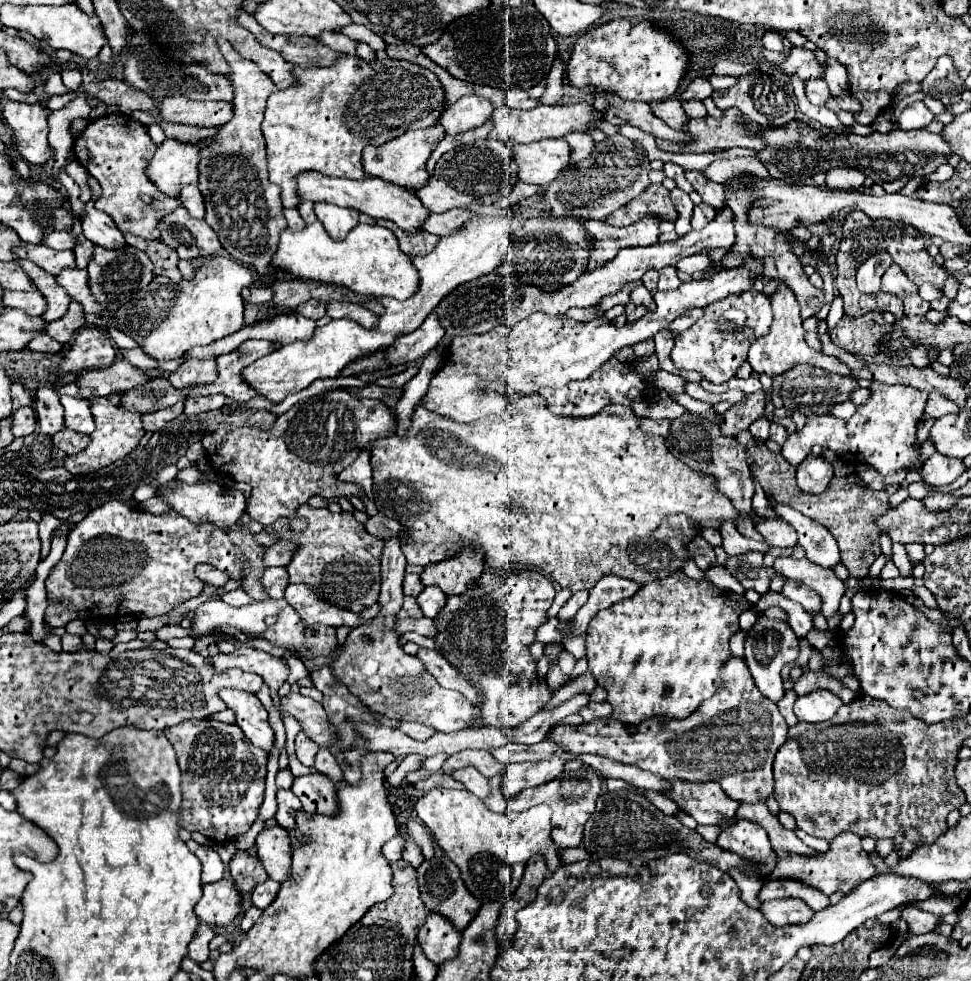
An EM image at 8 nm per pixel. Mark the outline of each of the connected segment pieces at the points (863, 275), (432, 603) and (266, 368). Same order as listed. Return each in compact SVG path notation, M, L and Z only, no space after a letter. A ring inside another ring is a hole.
M877 252L873 256L869 256L857 272L857 286L861 292L865 294L875 294L881 290L881 276L885 274L885 270L893 264L891 256L887 252Z
M429 586L429 588L425 588L425 590L417 596L417 602L419 602L419 606L421 606L421 610L423 610L423 614L425 614L427 618L435 618L435 616L443 610L445 598L447 598L447 594L443 594L443 592L441 592L439 588L435 588L435 586Z
M519 210L515 218L491 218L491 216L473 218L471 222L465 224L463 230L441 238L433 252L413 258L413 266L421 276L419 292L403 302L379 298L379 302L385 306L385 314L379 316L379 326L375 330L365 330L363 326L353 322L349 324L349 318L331 320L329 324L317 328L311 340L285 344L273 354L267 354L265 358L259 358L251 366L247 366L241 372L245 382L249 382L249 386L253 386L253 390L257 390L259 396L267 398L273 404L279 404L287 394L301 392L303 388L307 388L311 382L319 378L335 378L349 362L369 356L375 350L389 348L399 334L417 330L417 326L421 326L421 322L431 314L431 310L459 284L491 274L511 248L513 240L509 236L515 234L515 230L519 230L527 218L547 218L547 216L537 210Z

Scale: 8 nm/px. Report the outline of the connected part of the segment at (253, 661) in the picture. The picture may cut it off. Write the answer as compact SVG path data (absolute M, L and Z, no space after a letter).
M239 646L233 654L213 656L211 662L215 666L215 672L225 672L229 668L239 668L243 672L259 674L263 678L263 682L269 686L269 694L271 694L275 704L279 702L277 690L281 688L281 684L289 676L289 666L285 664L283 658L275 658L275 656L271 656L263 650L247 648L247 646Z

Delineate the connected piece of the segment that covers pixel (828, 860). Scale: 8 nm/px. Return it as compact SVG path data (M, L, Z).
M843 832L837 838L833 838L831 850L825 852L825 854L817 854L817 856L809 856L809 858L805 858L805 856L789 856L789 858L777 860L777 866L775 866L769 880L781 878L781 876L783 878L795 878L795 880L801 880L801 882L805 882L809 886L815 886L823 894L831 896L833 892L849 894L862 882L878 875L877 868L869 862L869 854L861 848L861 838L857 834Z

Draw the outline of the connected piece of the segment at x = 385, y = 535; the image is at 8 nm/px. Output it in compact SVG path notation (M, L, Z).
M383 514L371 516L371 518L367 520L365 528L367 528L369 534L373 534L373 536L377 536L377 538L381 538L381 540L389 540L389 538L393 538L393 536L395 536L395 538L401 538L401 532L405 532L403 526L401 526L397 520L391 520L391 518L383 516Z

